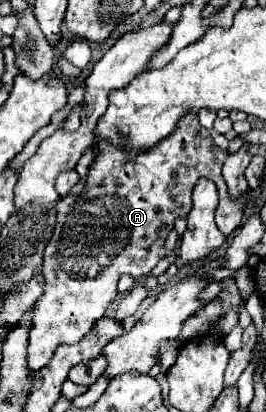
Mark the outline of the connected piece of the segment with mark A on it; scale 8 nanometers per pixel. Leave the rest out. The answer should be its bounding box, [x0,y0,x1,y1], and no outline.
[26,112,248,372]

